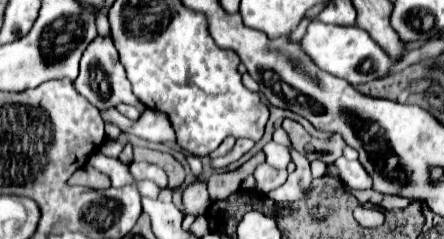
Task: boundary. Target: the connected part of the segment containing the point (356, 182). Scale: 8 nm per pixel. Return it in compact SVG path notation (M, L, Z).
M338 158L336 166L340 168L340 174L344 178L344 182L354 190L369 189L372 186L370 176L366 174L366 170L362 168L362 164L358 164L358 160L348 162L346 158Z

